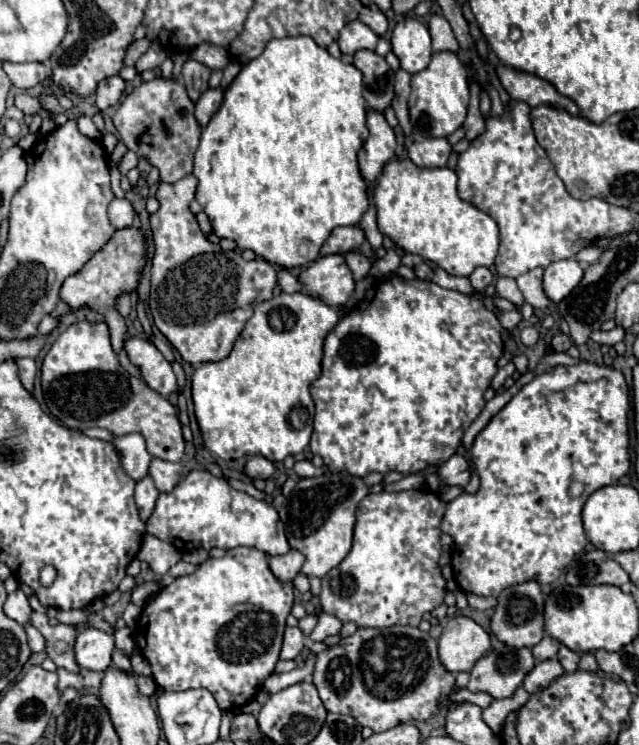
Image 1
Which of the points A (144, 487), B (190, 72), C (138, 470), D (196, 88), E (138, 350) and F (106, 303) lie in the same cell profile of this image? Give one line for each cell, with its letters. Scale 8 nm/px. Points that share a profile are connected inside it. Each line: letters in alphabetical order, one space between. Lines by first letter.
A
B D
C
E
F

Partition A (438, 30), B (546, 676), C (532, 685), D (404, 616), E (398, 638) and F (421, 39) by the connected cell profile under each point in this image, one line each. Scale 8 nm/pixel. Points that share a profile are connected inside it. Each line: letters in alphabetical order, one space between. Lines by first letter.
A
B C
D
E
F

